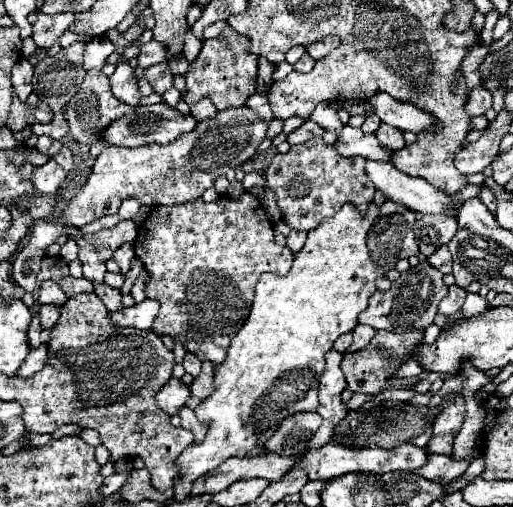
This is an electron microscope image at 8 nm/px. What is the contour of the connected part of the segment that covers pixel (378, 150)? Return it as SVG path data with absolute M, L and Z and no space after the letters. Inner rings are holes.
M345 125L339 133L339 139L337 139L337 151L339 155L343 157L355 157L355 155L361 155L365 159L373 159L373 161L387 161L387 163L393 163L391 157L393 157L393 151L391 149L385 149L375 135L363 135L361 129L353 129L349 125Z

